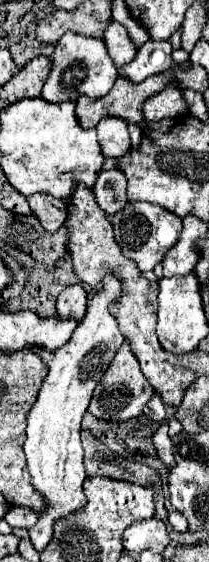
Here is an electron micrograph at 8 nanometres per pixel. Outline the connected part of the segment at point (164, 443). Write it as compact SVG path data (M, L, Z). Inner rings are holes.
M161 422L159 428L155 430L155 434L153 434L153 446L155 446L157 456L159 456L159 460L163 464L167 464L167 466L175 464L175 458L171 454L171 440L167 436L167 422Z

